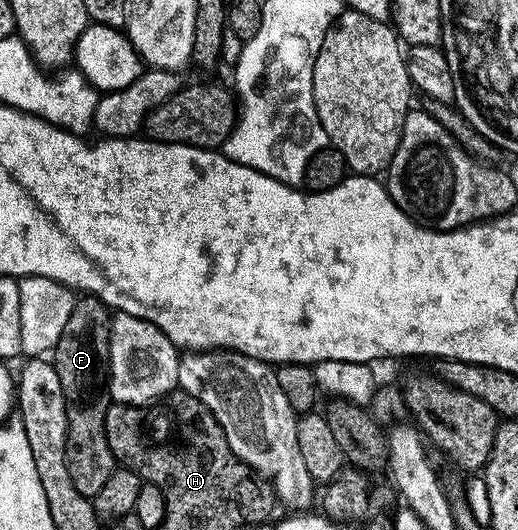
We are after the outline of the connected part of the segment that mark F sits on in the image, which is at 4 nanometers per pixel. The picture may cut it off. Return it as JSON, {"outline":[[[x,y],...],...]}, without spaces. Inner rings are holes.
{"outline":[[[82,295],[51,352],[67,402],[67,466],[79,494],[92,497],[111,478],[115,461],[105,433],[109,399],[109,322],[111,310],[96,296]]]}

